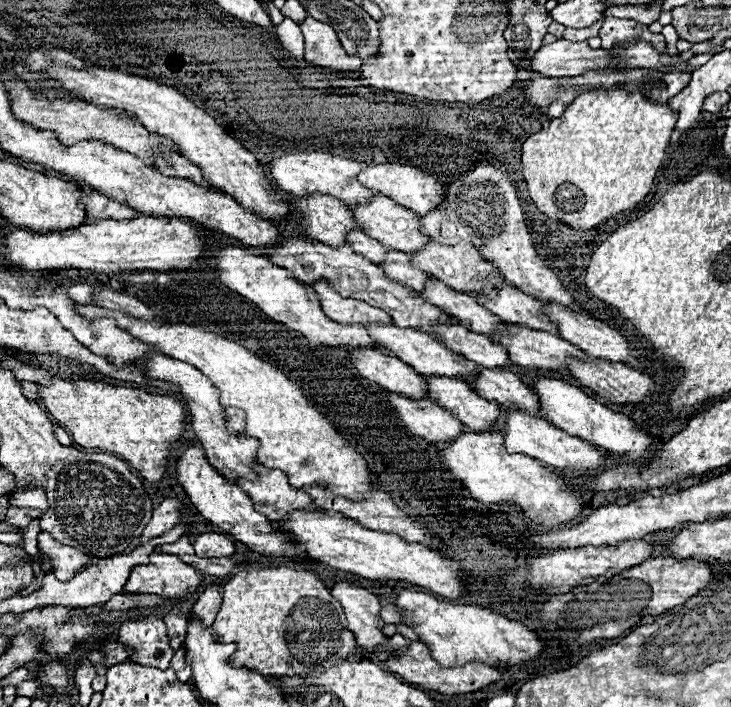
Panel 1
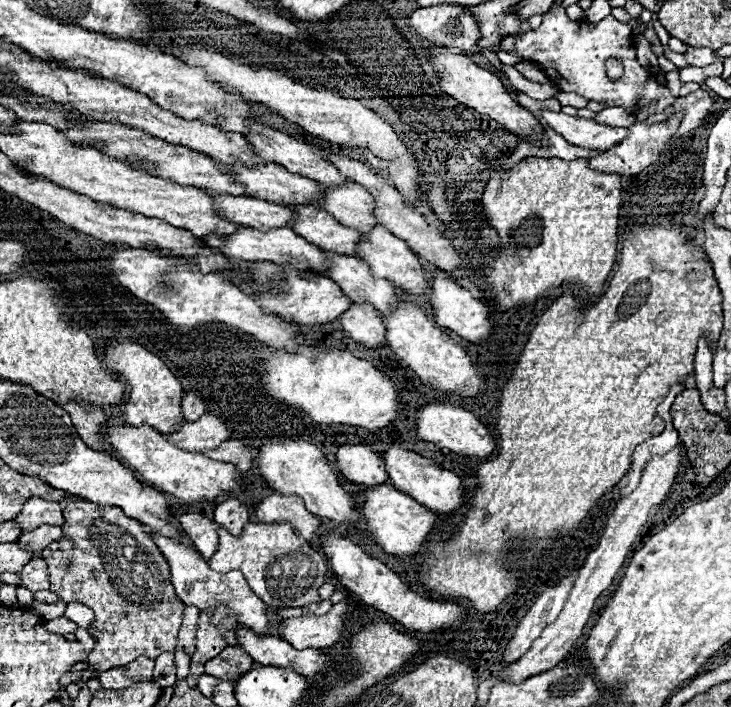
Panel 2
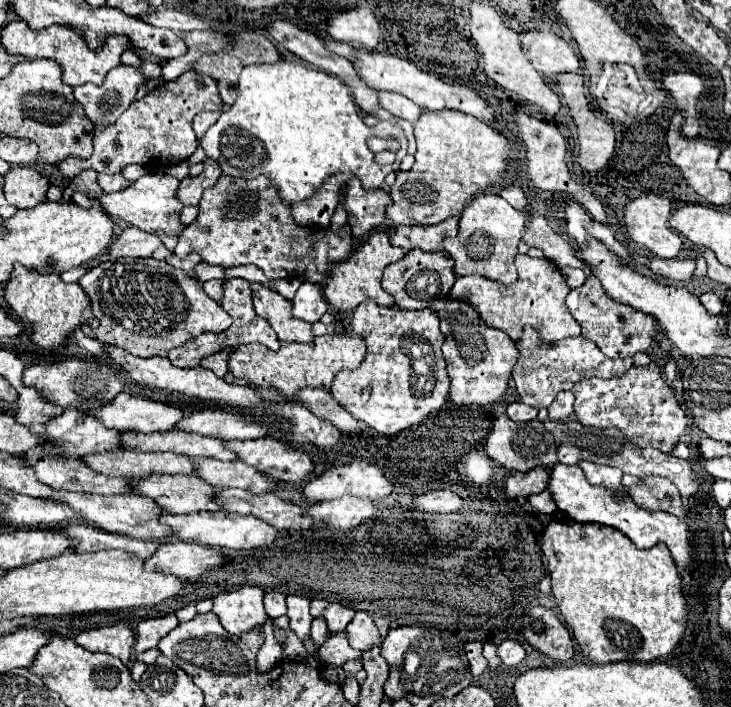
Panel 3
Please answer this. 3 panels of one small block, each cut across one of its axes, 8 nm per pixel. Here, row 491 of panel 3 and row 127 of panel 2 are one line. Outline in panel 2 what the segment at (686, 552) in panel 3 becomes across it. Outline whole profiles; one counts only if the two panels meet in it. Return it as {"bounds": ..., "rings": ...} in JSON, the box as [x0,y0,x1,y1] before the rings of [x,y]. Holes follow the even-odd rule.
{"bounds":[540,110,626,150],"rings":[[[542,110],[540,116],[546,124],[560,134],[566,142],[588,150],[610,150],[626,138],[626,128],[610,128],[588,118],[568,116],[562,112]]]}

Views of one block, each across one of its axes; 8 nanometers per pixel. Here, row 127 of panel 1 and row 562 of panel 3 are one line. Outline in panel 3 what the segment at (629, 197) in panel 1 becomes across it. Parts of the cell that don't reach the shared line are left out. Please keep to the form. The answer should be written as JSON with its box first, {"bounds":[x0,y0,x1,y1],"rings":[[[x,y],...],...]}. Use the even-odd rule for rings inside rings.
{"bounds":[542,522,688,662],"rings":[[[550,522],[544,530],[542,552],[552,576],[552,594],[560,614],[572,630],[580,650],[592,662],[654,662],[668,656],[686,632],[688,606],[680,588],[680,576],[674,558],[664,544],[638,550],[620,530],[596,524]]]}

